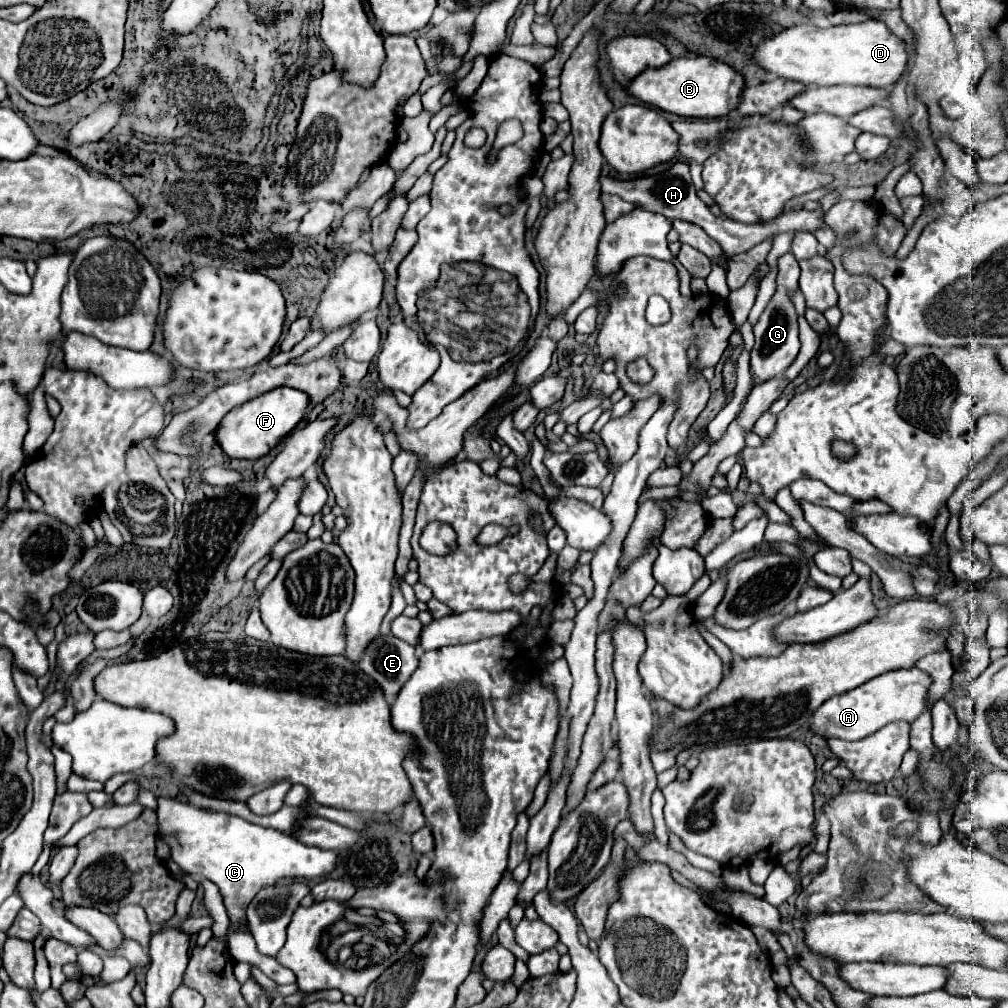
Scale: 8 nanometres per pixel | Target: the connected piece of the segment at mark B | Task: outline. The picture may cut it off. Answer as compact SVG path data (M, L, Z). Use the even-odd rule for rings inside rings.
M706 56L674 58L660 68L646 68L636 78L624 84L624 90L636 100L656 106L664 112L672 112L684 118L722 118L738 106L738 94L742 92L742 78L734 74L726 64L714 62ZM734 84L734 96L730 96Z

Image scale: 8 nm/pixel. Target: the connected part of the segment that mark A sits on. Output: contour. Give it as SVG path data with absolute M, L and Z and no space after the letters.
M918 668L910 670L894 670L890 674L882 674L864 682L862 686L848 690L844 694L832 696L826 700L812 718L812 728L822 738L842 738L842 740L862 740L892 720L906 720L912 722L924 710L926 690L930 686L930 678L922 674Z

